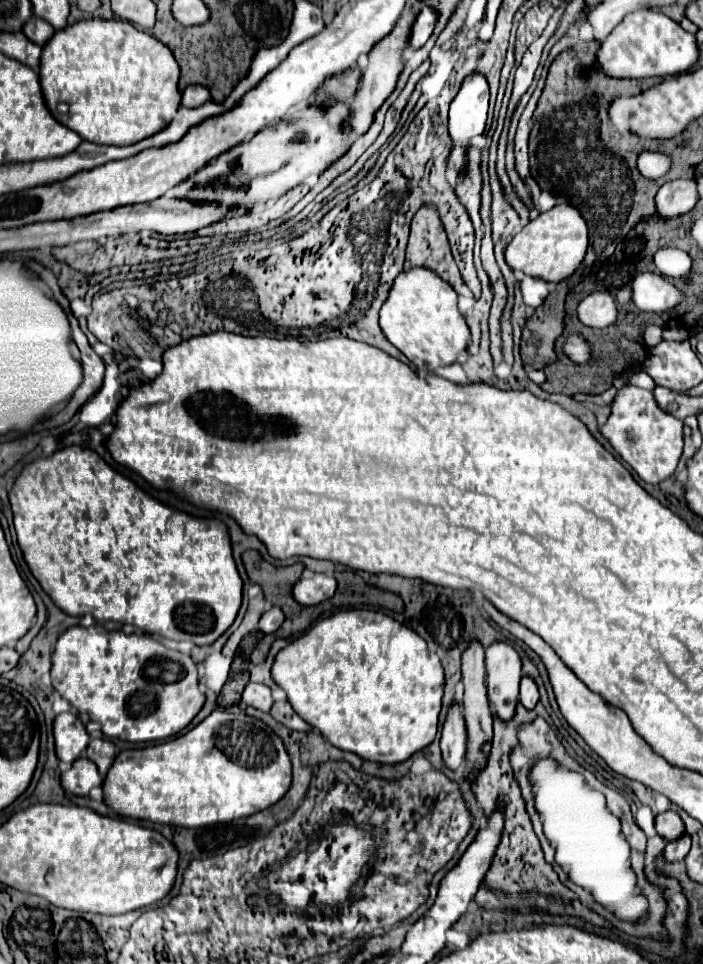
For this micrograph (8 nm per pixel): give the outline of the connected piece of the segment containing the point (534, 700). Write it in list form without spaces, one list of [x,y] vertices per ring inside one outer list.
[[[522,678],[520,682],[520,704],[528,710],[538,704],[538,688],[530,678]]]

